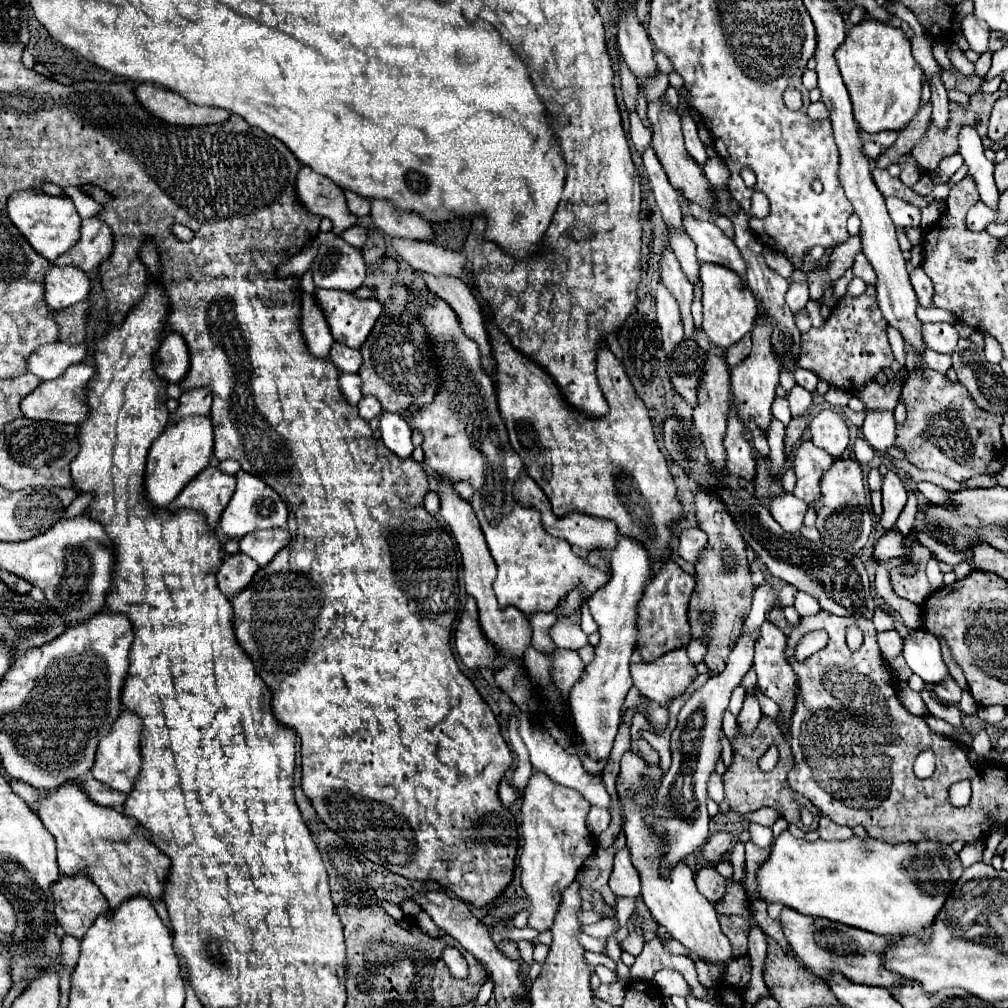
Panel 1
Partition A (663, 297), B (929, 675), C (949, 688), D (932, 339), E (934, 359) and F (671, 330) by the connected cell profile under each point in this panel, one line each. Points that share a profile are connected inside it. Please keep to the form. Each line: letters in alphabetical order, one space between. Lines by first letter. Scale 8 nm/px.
A F
B
C
D
E

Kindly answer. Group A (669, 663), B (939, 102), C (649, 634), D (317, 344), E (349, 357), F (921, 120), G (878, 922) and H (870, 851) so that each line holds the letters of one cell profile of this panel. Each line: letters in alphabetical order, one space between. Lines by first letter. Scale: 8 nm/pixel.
A
B
C
D
E
F
G H

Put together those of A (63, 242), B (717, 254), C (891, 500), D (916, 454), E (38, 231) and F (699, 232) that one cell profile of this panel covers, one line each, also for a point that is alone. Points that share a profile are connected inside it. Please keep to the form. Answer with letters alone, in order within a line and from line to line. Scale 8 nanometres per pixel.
A E
B F
C
D

